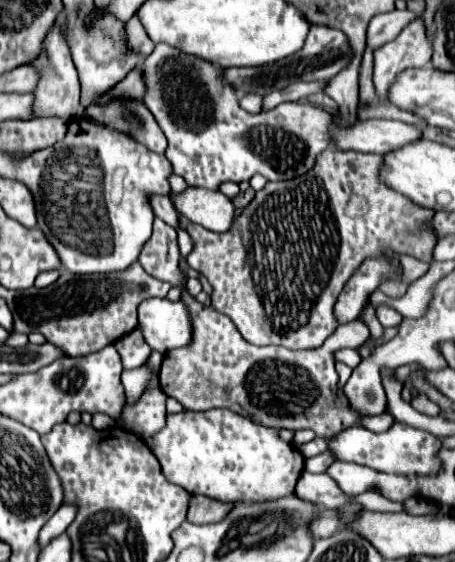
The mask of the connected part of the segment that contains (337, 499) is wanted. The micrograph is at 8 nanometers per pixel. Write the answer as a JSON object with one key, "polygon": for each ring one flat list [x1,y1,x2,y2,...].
{"polygon":[[304,471,300,475,294,493,300,499,306,499,306,501,320,505,322,509,336,509,350,499,344,491,340,491,338,483,332,477,328,477,326,473,314,475,308,471]]}

